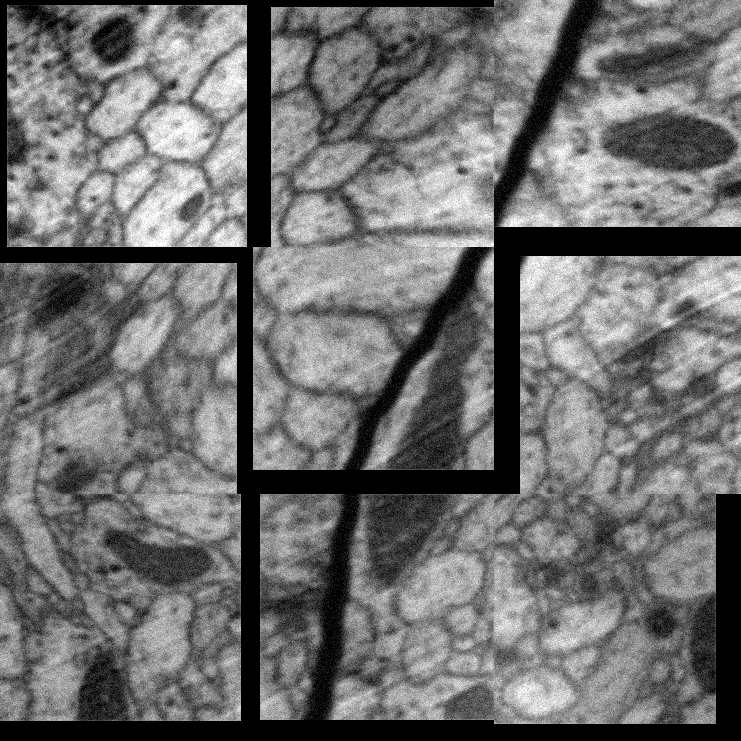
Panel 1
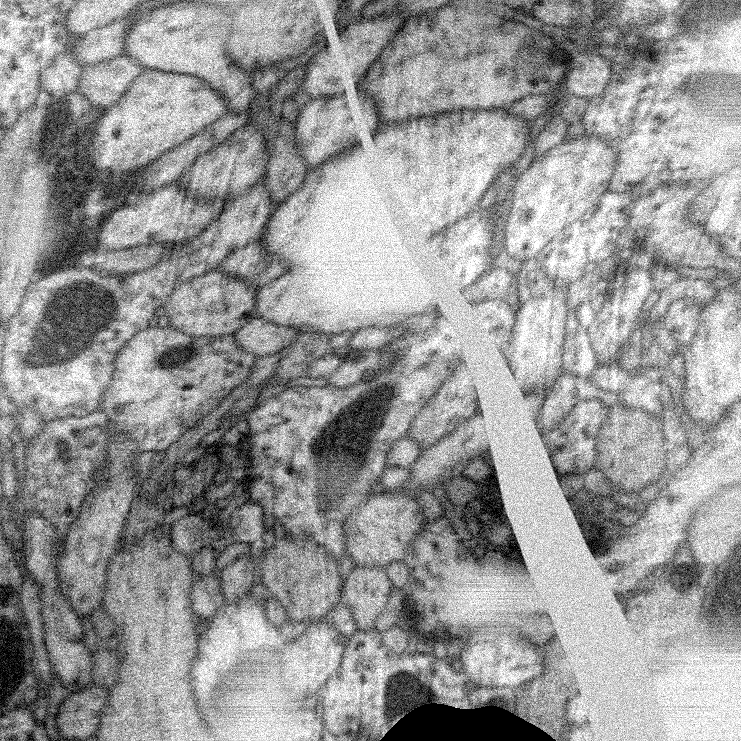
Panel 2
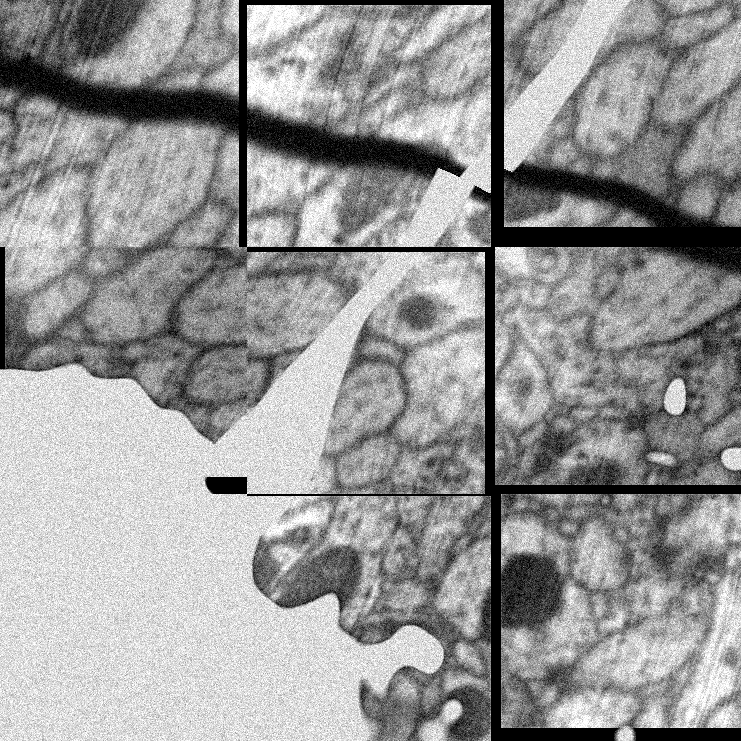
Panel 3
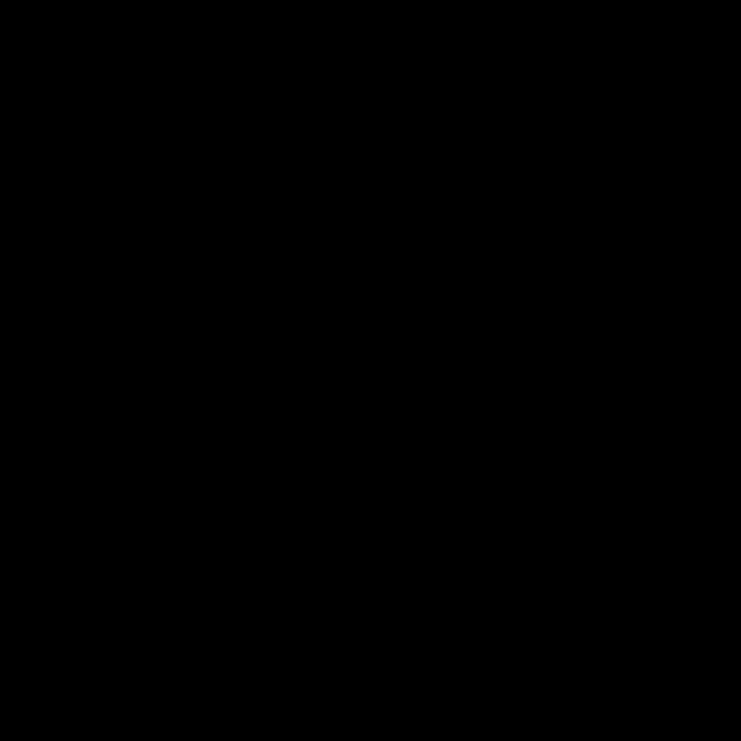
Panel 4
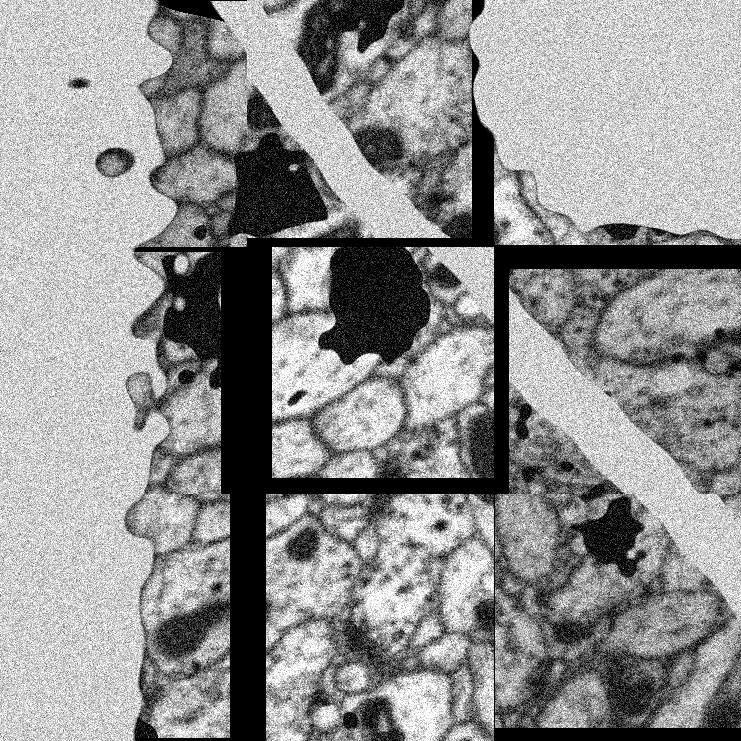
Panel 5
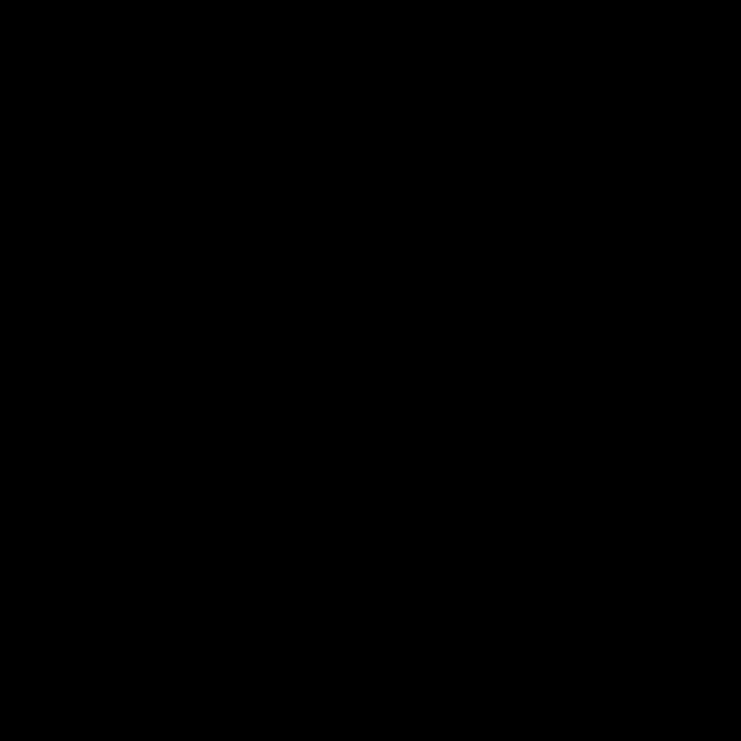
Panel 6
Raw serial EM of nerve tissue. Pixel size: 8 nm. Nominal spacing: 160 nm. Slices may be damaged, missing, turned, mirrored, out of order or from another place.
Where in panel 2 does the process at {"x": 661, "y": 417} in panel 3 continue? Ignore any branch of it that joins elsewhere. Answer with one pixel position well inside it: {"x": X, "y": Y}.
{"x": 631, "y": 449}

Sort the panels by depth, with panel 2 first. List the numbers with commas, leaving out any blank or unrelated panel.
2, 1, 5, 3

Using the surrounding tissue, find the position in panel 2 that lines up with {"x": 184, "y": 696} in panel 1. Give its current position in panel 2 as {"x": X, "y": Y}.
{"x": 83, "y": 656}

